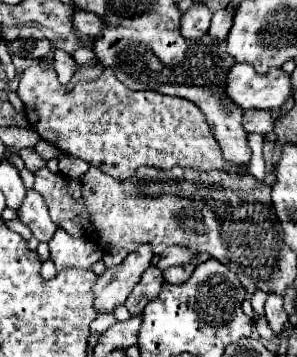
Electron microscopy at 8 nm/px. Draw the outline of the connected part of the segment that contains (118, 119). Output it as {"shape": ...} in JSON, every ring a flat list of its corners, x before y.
{"shape":[[32,65,22,73,18,95,24,103,30,127,38,131,42,139,54,143,68,155,80,157,86,163,100,167,114,179,128,179,136,173,138,167,144,165,160,169,168,169,174,165,196,169,224,169,220,145,214,139,204,113,194,103,160,95,156,91,130,91,108,69,104,69,104,73,96,81,78,81,72,91,66,91,66,87,58,83,58,75,52,67,46,69,42,65]]}

